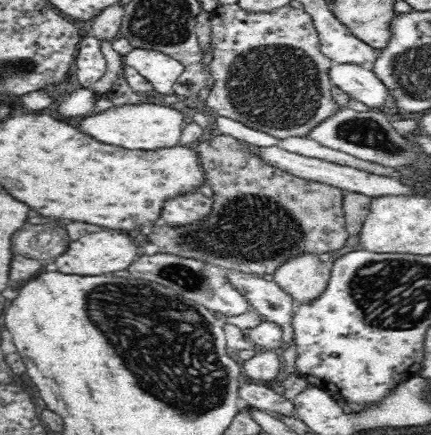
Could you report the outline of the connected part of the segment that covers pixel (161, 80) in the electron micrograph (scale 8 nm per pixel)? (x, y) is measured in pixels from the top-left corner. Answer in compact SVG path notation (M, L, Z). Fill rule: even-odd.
M136 47L123 58L124 65L136 69L155 86L154 91L164 95L174 93L174 83L184 71L175 58L159 50Z

